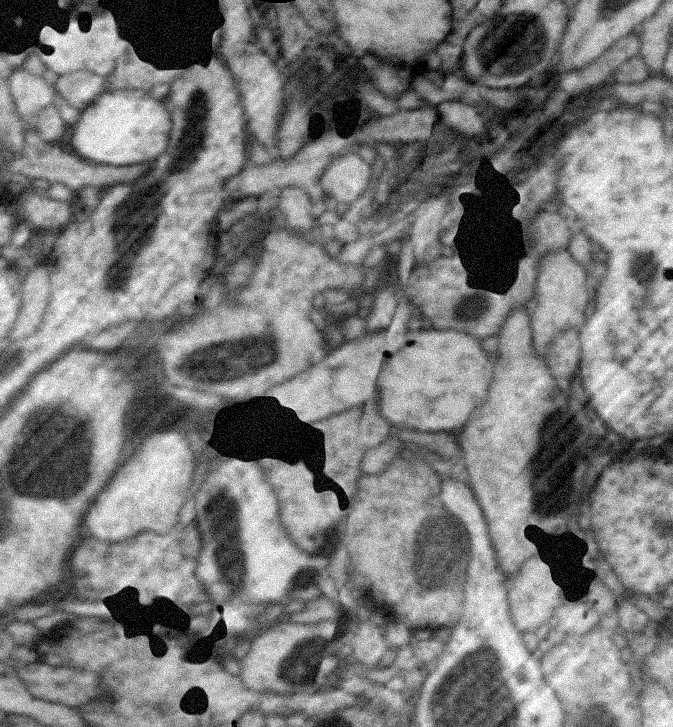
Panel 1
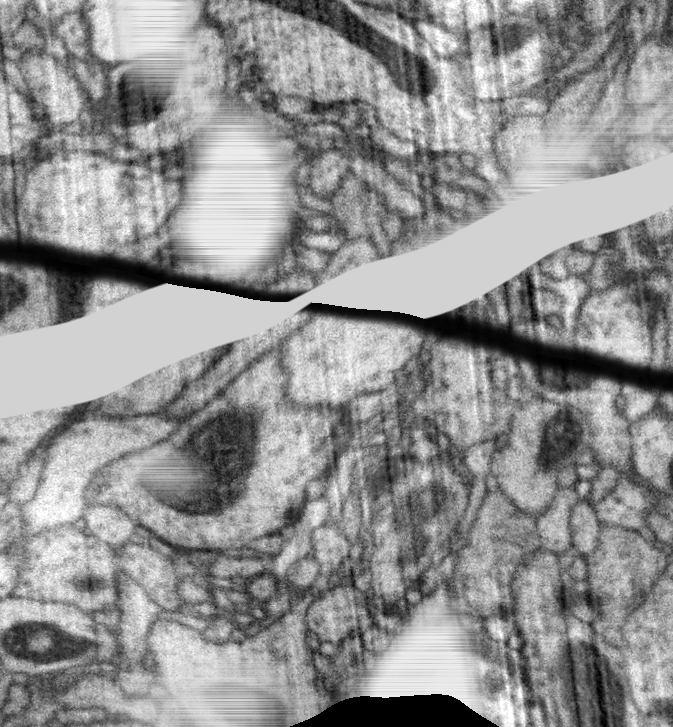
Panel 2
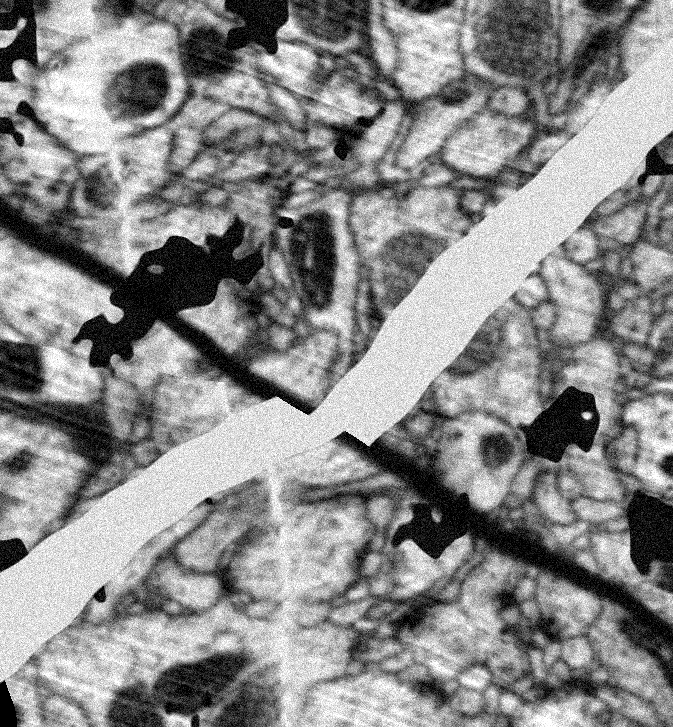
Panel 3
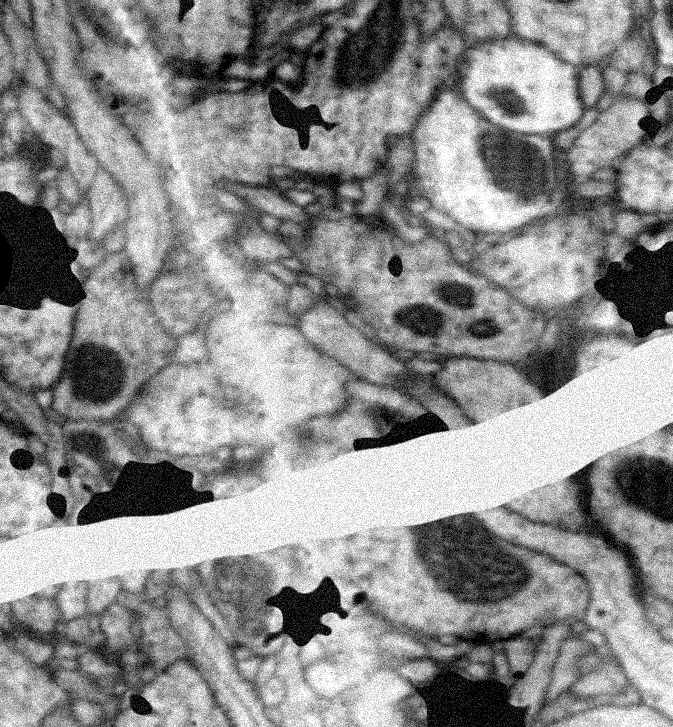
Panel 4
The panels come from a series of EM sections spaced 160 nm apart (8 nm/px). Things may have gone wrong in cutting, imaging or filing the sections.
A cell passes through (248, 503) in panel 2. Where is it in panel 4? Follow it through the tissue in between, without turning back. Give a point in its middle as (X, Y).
(425, 565)

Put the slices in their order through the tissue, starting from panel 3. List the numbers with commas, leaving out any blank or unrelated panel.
3, 2, 4, 1

